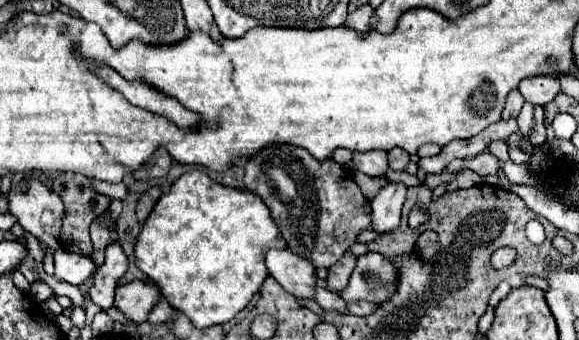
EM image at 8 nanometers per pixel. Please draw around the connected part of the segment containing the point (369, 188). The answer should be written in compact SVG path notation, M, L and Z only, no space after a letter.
M363 173L359 175L359 187L361 187L361 191L363 191L363 193L377 193L385 183L387 183L387 179L385 179L385 177L371 179L371 177L363 175Z

